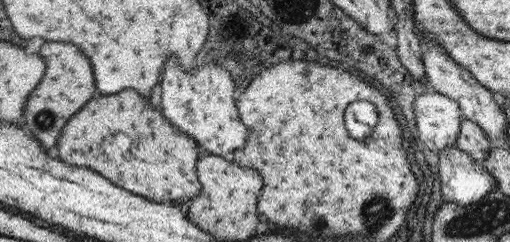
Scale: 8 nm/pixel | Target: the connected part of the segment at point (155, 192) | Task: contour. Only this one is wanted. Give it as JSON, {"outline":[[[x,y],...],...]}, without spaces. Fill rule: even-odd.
{"outline":[[[122,90],[114,96],[92,98],[92,102],[88,102],[88,106],[84,106],[84,110],[72,118],[72,126],[64,130],[64,138],[58,142],[58,154],[62,162],[100,170],[100,174],[104,174],[104,178],[112,178],[116,186],[124,186],[126,190],[132,190],[144,198],[152,198],[154,202],[184,202],[190,196],[200,194],[200,182],[196,178],[198,147],[192,136],[172,126],[160,110],[148,104],[146,98],[134,90]]]}

